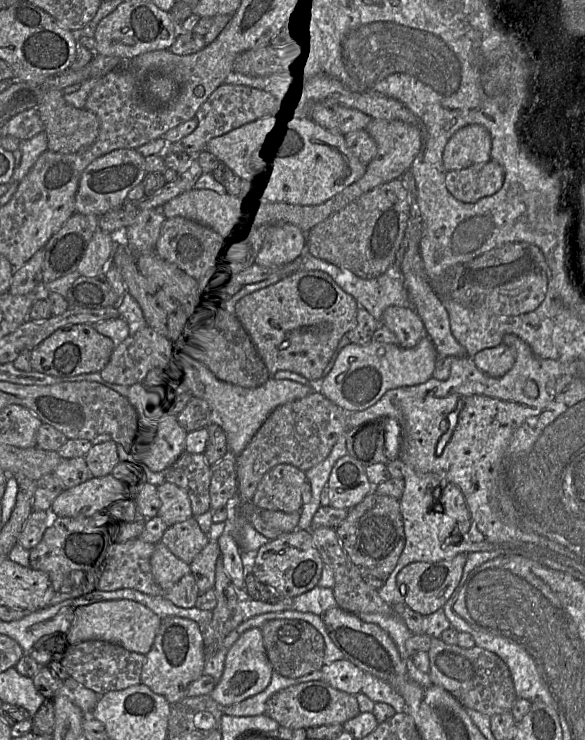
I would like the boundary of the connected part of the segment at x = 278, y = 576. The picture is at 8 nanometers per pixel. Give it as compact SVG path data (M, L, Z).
M311 530L283 533L263 545L249 562L249 572L261 583L275 589L283 598L295 598L317 586L324 563L315 547Z

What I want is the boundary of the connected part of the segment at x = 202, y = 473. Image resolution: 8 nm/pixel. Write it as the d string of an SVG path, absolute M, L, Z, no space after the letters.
M184 452L166 471L167 482L183 489L190 500L193 517L211 509L211 466L203 454Z

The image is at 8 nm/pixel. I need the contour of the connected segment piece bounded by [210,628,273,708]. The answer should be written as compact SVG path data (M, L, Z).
M249 629L228 650L222 677L210 695L221 708L237 704L264 691L270 684L272 672L273 668L266 655L261 629Z

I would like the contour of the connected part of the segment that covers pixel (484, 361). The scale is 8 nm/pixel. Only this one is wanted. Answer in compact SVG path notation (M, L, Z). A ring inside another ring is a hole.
M501 343L478 351L472 360L476 367L490 377L503 376L515 363L514 351Z

